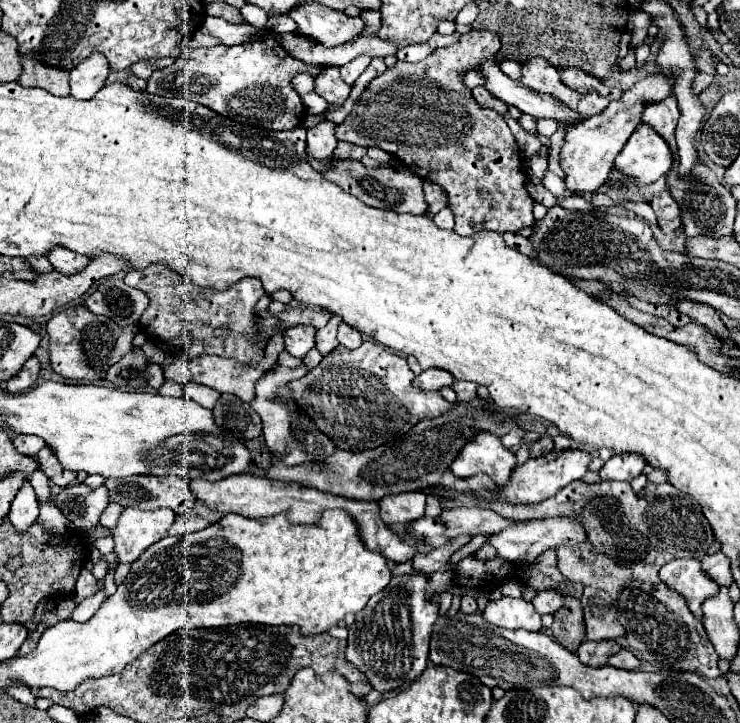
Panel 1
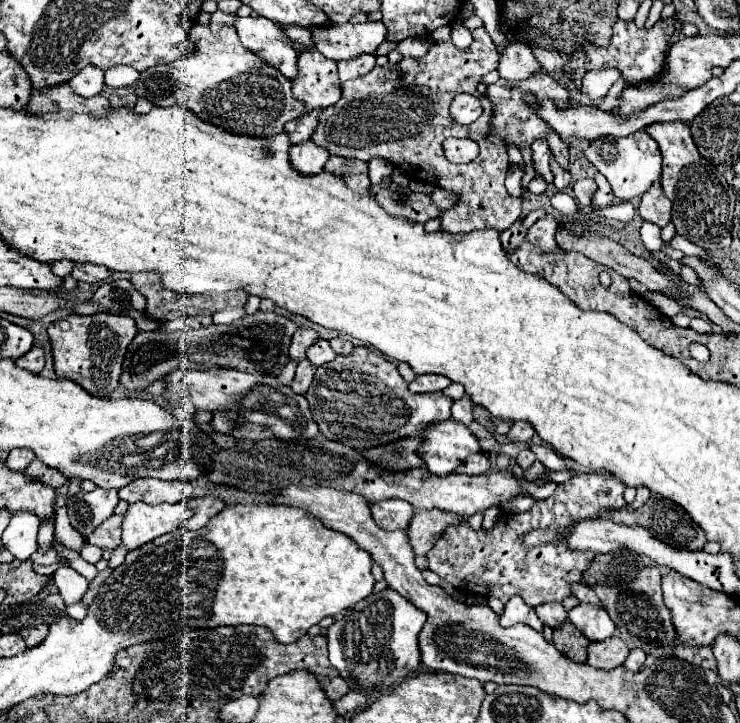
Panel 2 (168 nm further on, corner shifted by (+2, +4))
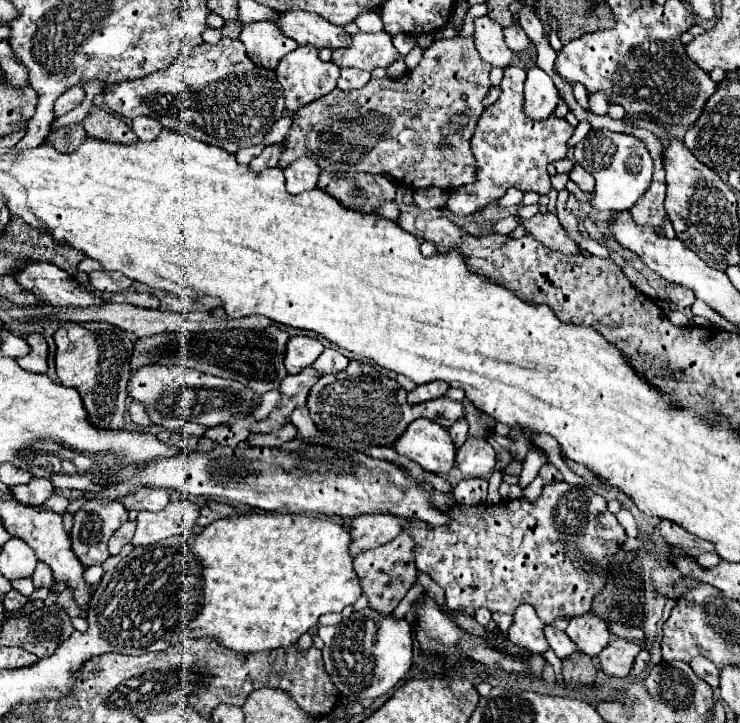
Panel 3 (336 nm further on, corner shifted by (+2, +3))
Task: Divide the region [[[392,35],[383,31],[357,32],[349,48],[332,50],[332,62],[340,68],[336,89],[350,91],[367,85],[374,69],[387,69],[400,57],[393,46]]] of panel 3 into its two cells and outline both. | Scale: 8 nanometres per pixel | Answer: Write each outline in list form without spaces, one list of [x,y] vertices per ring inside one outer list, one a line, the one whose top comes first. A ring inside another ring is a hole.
[[[383,31],[376,33],[357,32],[352,35],[349,48],[332,50],[332,62],[339,68],[355,68],[365,72],[383,67],[387,69],[400,57],[393,46],[392,35]]]
[[[340,68],[340,77],[337,80],[336,89],[350,91],[353,89],[361,89],[367,85],[371,76],[371,72],[355,68]]]

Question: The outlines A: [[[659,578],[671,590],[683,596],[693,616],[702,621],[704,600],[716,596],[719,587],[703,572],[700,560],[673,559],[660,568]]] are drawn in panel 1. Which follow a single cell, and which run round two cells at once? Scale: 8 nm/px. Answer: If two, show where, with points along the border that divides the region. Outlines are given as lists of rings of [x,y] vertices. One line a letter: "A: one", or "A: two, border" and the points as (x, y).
A: one

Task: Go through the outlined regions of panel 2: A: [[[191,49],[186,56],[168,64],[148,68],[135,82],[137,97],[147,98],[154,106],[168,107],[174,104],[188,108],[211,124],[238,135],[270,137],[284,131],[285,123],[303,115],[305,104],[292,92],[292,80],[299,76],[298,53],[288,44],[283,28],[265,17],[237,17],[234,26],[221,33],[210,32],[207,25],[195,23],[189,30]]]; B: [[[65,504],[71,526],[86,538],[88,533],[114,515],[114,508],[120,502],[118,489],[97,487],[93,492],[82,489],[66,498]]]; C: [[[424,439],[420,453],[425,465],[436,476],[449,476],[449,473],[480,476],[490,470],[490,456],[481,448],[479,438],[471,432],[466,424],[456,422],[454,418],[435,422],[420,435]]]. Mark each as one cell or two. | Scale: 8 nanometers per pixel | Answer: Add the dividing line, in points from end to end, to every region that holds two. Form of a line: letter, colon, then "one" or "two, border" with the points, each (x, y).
A: two, border (234, 26), (238, 39), (246, 47), (276, 67), (291, 81)
B: one
C: two, border (485, 455), (471, 454), (456, 469), (456, 472)

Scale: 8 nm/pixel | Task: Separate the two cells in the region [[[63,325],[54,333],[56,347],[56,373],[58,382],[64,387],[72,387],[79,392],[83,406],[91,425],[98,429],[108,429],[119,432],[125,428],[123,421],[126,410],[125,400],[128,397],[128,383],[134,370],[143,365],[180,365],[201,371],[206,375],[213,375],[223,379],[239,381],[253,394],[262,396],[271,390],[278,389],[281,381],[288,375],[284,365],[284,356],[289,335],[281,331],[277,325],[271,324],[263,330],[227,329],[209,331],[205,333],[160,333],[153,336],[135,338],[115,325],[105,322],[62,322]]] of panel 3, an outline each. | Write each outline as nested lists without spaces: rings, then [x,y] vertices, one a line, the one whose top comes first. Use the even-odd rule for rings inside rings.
[[[62,322],[63,325],[54,333],[56,347],[56,373],[58,382],[64,387],[72,387],[79,392],[83,406],[88,415],[91,425],[98,429],[108,429],[111,432],[119,432],[125,428],[123,421],[126,410],[125,400],[128,397],[128,383],[132,375],[130,367],[131,357],[134,351],[135,339],[126,331],[117,328],[115,325],[105,322]]]
[[[271,324],[263,330],[227,329],[205,333],[160,333],[153,336],[135,338],[131,357],[131,370],[143,365],[180,365],[223,379],[239,381],[253,394],[262,396],[278,389],[288,375],[284,356],[289,335],[277,325]]]

